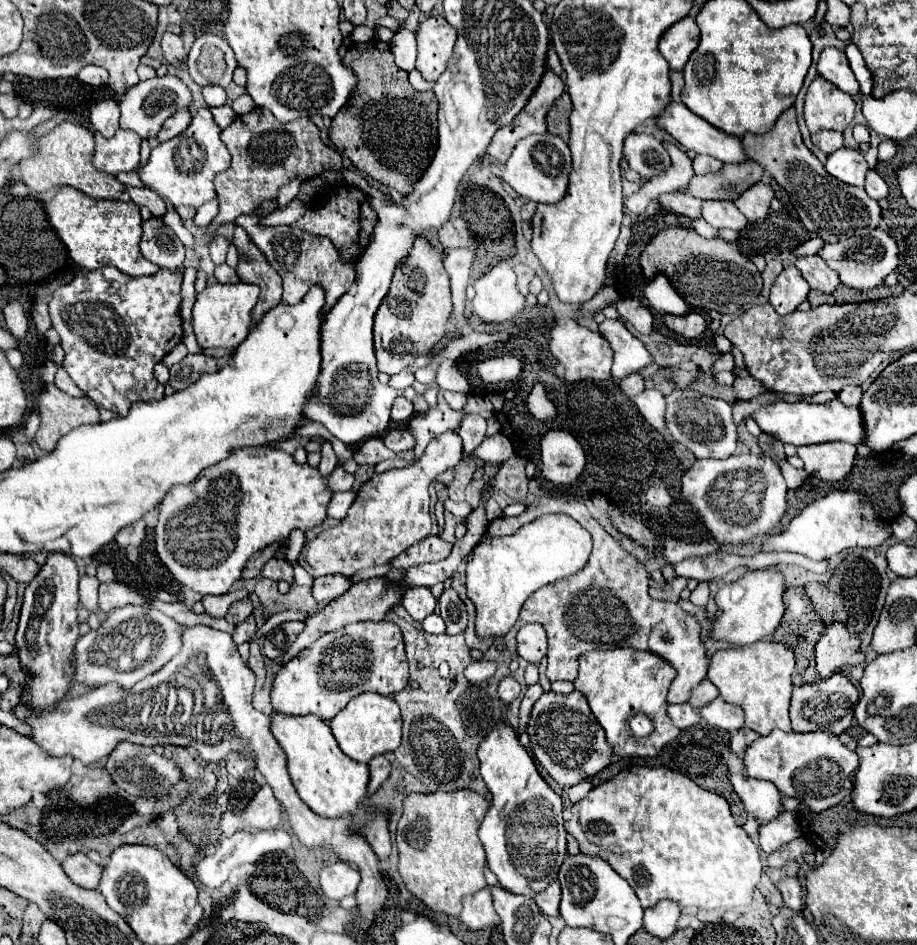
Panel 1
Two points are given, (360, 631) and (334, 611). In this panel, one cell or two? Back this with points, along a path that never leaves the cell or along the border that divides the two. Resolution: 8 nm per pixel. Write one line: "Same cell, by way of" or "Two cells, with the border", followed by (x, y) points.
Two cells, with the border (283, 664), (297, 656), (303, 648), (312, 644), (317, 638), (320, 638), (327, 632), (338, 630), (353, 622), (378, 622), (385, 619)

